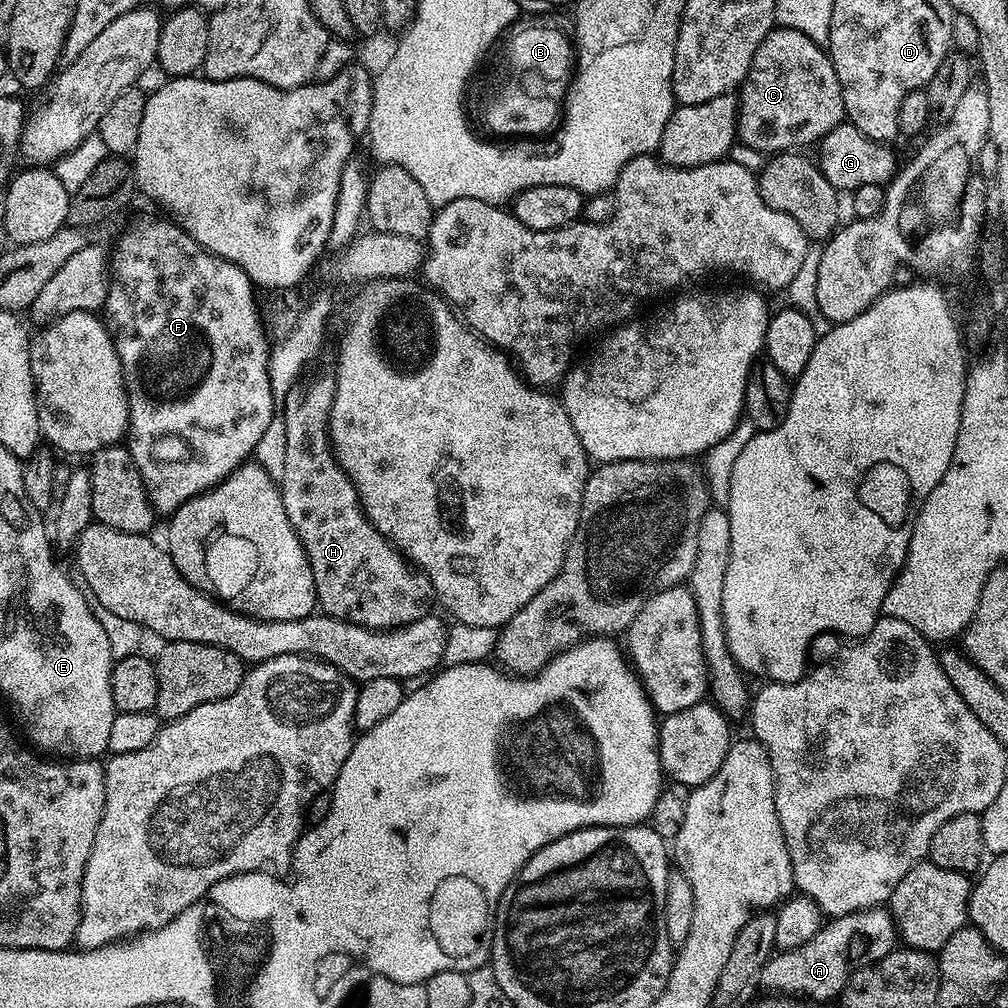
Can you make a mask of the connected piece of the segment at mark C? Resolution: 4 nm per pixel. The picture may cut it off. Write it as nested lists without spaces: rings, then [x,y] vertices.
[[[773,27],[772,32],[758,46],[752,69],[738,89],[740,113],[736,119],[736,134],[744,148],[753,148],[765,154],[779,154],[803,149],[803,144],[815,145],[830,130],[845,123],[842,85],[827,51],[815,44],[806,34],[793,28]]]

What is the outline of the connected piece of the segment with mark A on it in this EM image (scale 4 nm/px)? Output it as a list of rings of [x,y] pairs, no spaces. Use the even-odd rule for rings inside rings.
[[[887,907],[867,908],[854,914],[838,916],[821,923],[818,934],[814,934],[814,938],[810,938],[810,942],[802,942],[802,946],[780,950],[772,955],[759,974],[758,984],[759,987],[769,988],[772,991],[769,993],[779,994],[784,998],[809,996],[812,1000],[834,999],[835,1001],[846,987],[848,977],[853,972],[890,954],[897,944],[896,920]]]

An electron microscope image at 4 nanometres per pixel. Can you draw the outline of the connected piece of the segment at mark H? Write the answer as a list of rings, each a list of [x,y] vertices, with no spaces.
[[[331,375],[316,376],[308,385],[303,385],[304,393],[300,396],[296,408],[292,409],[287,415],[283,415],[284,425],[286,426],[286,466],[282,470],[282,474],[278,478],[280,485],[280,493],[282,494],[282,506],[286,506],[286,518],[290,518],[290,526],[294,526],[294,530],[298,534],[298,538],[304,547],[306,558],[310,562],[310,570],[314,574],[314,586],[316,587],[317,605],[327,615],[338,618],[339,620],[348,620],[352,624],[357,624],[363,628],[378,628],[381,630],[391,630],[401,628],[410,622],[418,622],[418,618],[429,615],[433,611],[434,593],[432,591],[432,583],[426,573],[420,571],[419,568],[413,566],[409,561],[405,560],[404,555],[397,550],[385,536],[378,534],[378,530],[368,520],[368,516],[364,513],[364,509],[360,507],[360,496],[356,493],[356,487],[352,485],[352,479],[345,474],[339,462],[336,461],[336,453],[332,450],[332,439],[328,436],[328,415],[332,409],[332,403],[336,397],[336,381]]]

